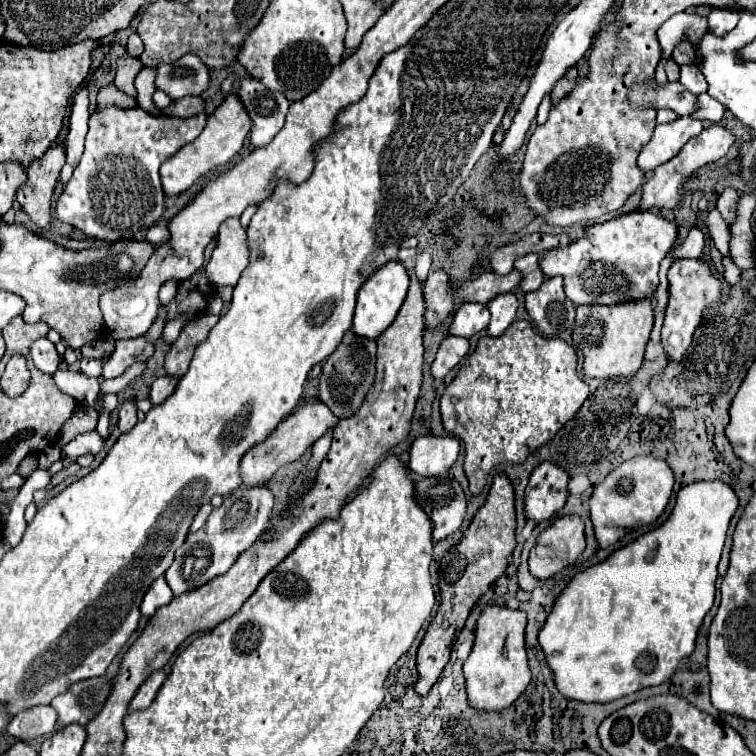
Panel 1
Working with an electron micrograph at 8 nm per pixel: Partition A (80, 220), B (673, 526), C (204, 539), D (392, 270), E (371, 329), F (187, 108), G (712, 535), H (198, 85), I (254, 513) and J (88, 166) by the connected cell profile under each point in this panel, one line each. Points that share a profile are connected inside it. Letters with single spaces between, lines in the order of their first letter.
A J
B G
C I
D E
F
H

